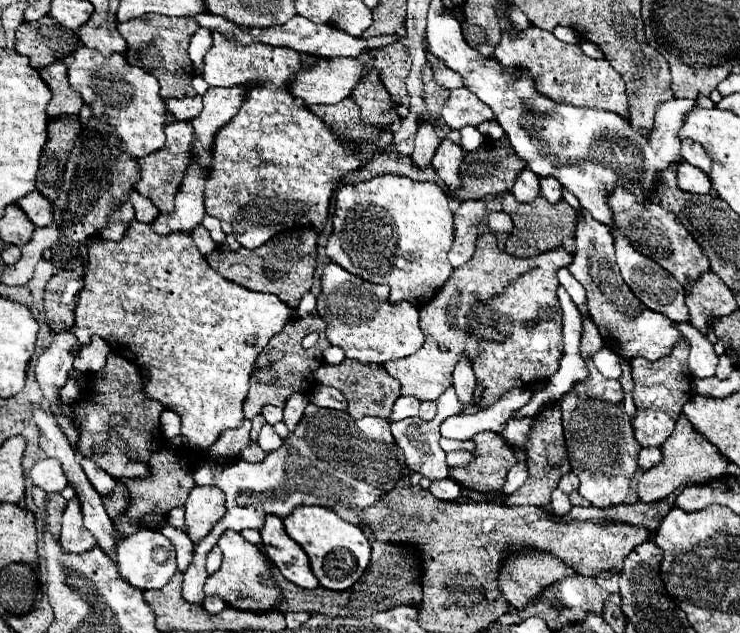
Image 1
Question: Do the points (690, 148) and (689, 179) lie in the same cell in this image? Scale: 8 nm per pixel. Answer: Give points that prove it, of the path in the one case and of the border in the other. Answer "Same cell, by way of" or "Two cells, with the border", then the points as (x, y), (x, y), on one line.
Two cells, with the border (683, 161), (687, 161), (688, 163), (691, 163), (692, 165), (695, 165), (696, 167), (702, 169), (704, 173), (709, 174)

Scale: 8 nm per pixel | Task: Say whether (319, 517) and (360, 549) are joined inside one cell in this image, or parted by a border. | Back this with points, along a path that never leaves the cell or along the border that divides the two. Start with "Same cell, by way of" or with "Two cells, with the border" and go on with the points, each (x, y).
Same cell, by way of (335, 540)

